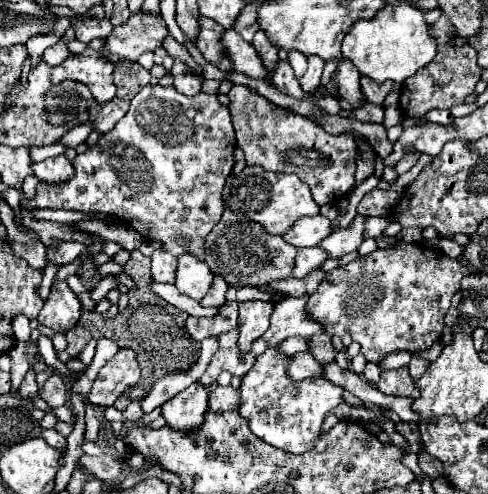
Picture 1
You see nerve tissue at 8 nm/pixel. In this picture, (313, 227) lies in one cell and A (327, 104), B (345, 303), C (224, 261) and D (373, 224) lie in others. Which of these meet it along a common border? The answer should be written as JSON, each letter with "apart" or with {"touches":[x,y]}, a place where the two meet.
{"A":"apart","B":"apart","C":{"touches":[287,242]},"D":"apart"}

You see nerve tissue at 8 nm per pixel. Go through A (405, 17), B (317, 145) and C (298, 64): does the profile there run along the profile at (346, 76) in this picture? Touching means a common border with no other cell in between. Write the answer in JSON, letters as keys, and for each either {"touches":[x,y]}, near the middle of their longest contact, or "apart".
{"A":{"touches":[353,65]},"B":"apart","C":"apart"}

